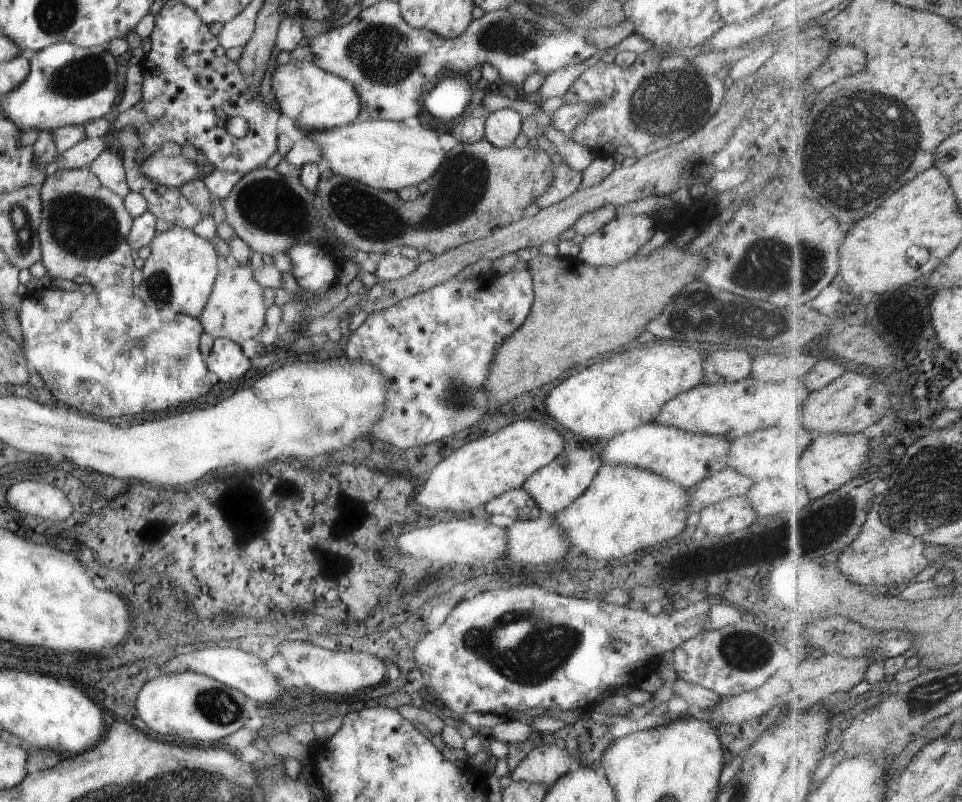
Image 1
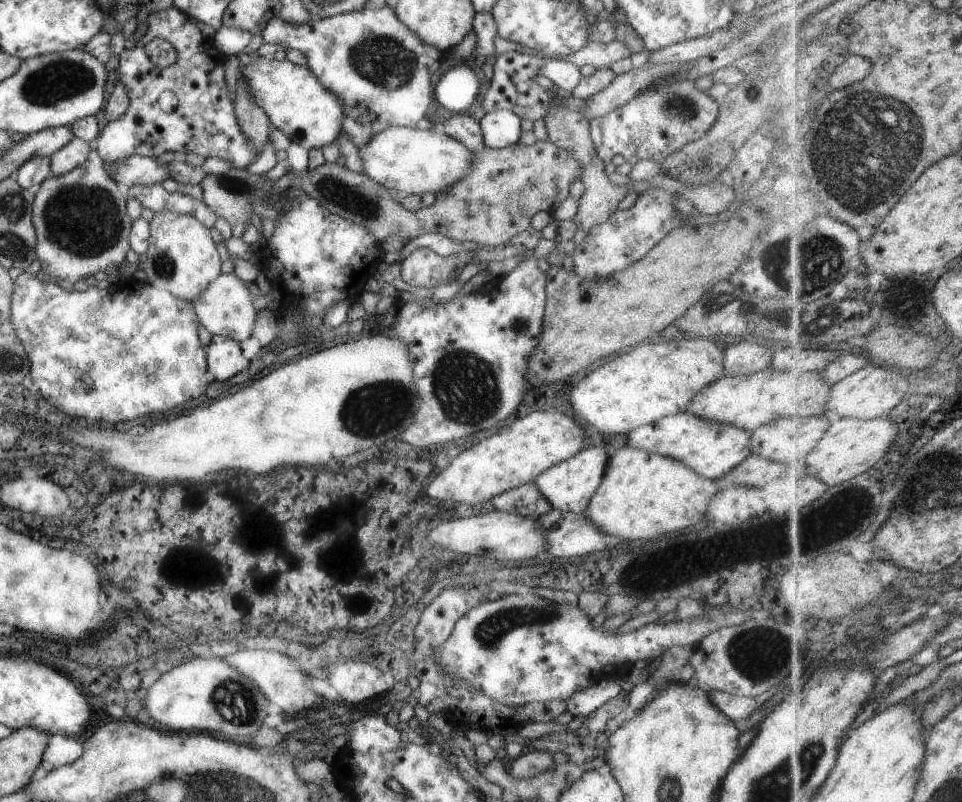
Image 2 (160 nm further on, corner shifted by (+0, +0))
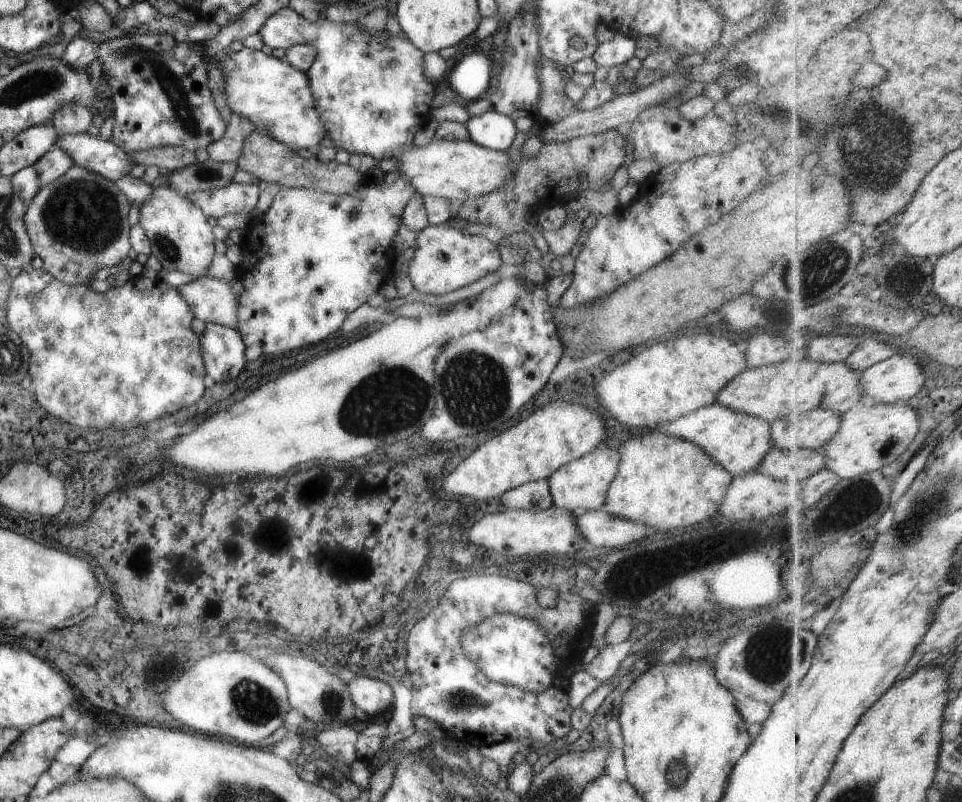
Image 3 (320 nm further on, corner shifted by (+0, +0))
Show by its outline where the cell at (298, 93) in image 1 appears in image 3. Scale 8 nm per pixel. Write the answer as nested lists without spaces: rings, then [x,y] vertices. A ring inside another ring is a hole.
[[[242,47],[238,52],[226,55],[221,60],[225,102],[230,112],[247,118],[257,128],[258,135],[297,150],[315,146],[327,134],[325,124],[317,114],[306,73],[293,68],[283,58],[268,56],[259,50]]]

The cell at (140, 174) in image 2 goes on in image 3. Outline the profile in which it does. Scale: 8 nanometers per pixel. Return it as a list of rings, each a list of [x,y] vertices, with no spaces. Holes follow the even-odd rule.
[[[87,132],[60,134],[54,146],[68,153],[75,165],[100,174],[110,181],[127,175],[127,171],[134,164],[121,147]]]

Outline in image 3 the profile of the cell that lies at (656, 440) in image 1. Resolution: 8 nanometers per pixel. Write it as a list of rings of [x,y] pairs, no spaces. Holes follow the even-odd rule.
[[[715,402],[663,423],[661,428],[657,426],[653,431],[655,430],[659,430],[664,435],[687,439],[690,443],[696,444],[707,456],[720,464],[731,478],[755,470],[765,453],[772,448],[768,422]]]

